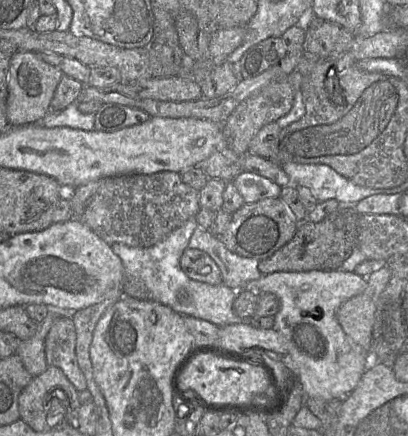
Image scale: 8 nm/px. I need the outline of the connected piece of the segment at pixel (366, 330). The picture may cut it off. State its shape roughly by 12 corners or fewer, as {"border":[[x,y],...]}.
{"border":[[387,266],[366,277],[365,290],[336,317],[370,353],[376,302],[391,277]]}

